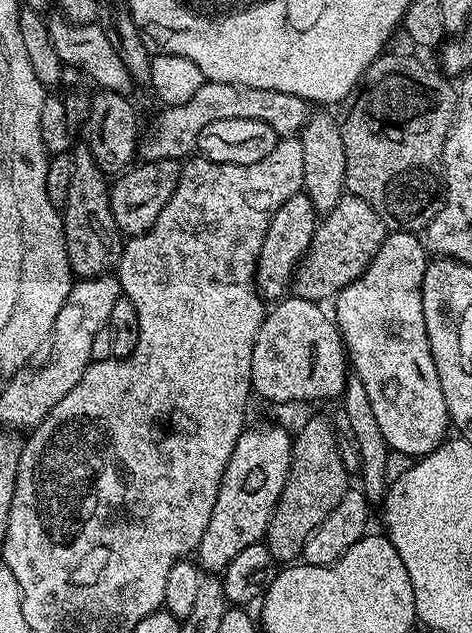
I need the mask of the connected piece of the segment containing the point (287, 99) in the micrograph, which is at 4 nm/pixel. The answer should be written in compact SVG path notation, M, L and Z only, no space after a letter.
M204 80L201 91L197 91L189 103L168 105L160 110L155 117L156 125L148 133L146 130L139 139L137 153L143 161L179 161L190 158L196 152L201 130L209 127L209 123L217 123L217 119L257 119L261 123L269 123L276 135L284 138L298 134L309 116L308 102L297 95L208 80Z

